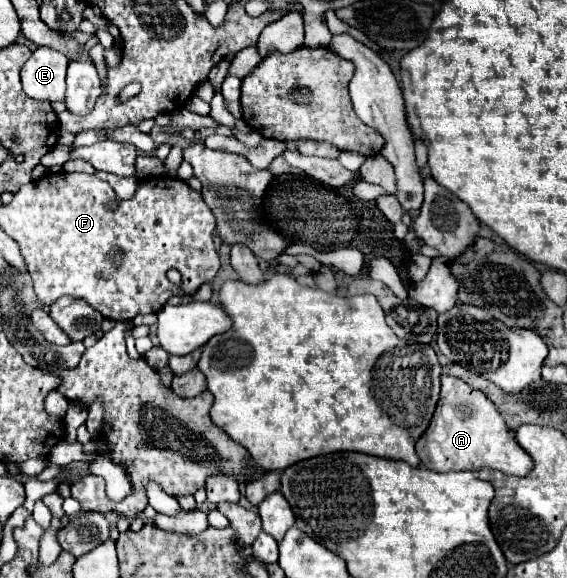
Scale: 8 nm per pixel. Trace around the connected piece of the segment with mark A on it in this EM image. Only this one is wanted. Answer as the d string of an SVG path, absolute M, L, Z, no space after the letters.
M443 374L441 384L441 398L433 420L427 432L421 436L421 442L417 442L421 464L433 472L475 472L487 466L513 476L529 474L533 460L529 458L529 454L525 454L525 450L521 450L521 446L517 446L513 432L507 428L501 412L495 410L495 404L483 392L471 388L467 382L455 376Z

